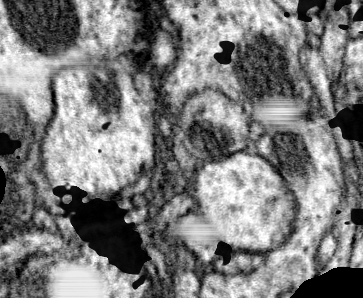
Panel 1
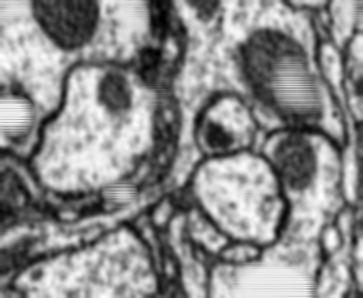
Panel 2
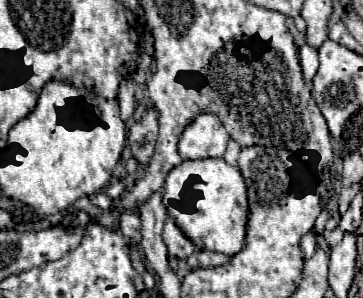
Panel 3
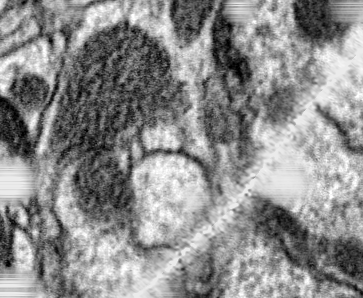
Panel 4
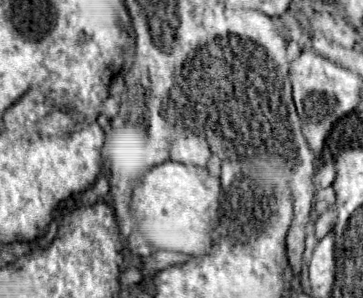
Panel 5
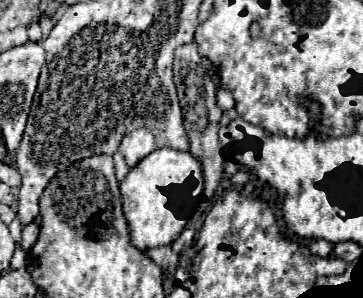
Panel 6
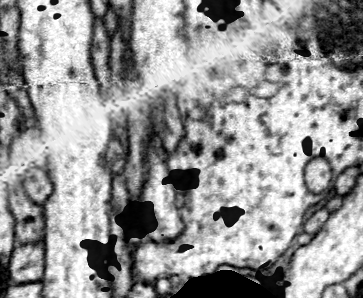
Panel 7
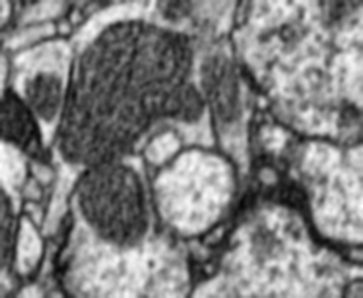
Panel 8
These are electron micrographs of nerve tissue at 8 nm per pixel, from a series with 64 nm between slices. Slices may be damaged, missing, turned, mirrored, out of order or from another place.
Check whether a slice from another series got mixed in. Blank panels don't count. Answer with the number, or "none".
7

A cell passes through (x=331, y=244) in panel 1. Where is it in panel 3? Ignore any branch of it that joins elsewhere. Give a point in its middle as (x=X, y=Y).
(x=308, y=245)

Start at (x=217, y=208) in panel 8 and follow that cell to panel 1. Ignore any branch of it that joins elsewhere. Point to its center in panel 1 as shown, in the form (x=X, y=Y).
(x=245, y=195)

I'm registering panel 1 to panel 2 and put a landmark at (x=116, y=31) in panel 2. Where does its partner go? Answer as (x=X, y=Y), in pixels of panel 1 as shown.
(x=100, y=36)

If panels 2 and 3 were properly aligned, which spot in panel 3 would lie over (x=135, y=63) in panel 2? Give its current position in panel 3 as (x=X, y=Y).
(x=109, y=71)

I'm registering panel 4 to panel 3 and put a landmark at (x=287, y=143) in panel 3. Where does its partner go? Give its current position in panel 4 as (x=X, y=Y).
(x=81, y=136)

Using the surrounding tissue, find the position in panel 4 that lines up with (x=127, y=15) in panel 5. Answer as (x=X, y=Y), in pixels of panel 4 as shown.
(x=222, y=9)

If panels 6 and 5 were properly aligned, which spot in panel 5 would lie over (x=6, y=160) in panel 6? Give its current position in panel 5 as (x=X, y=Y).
(x=323, y=165)

